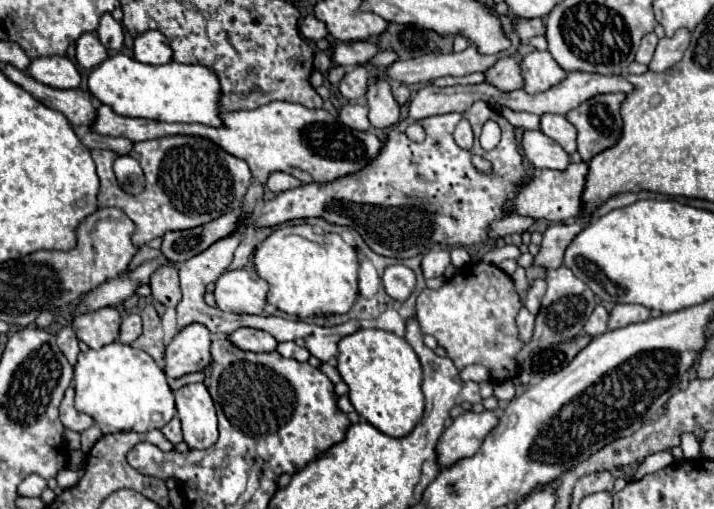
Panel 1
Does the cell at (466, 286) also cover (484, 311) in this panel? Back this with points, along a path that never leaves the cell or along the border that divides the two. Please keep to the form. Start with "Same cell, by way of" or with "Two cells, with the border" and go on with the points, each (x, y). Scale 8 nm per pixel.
Same cell, by way of (474, 303)

